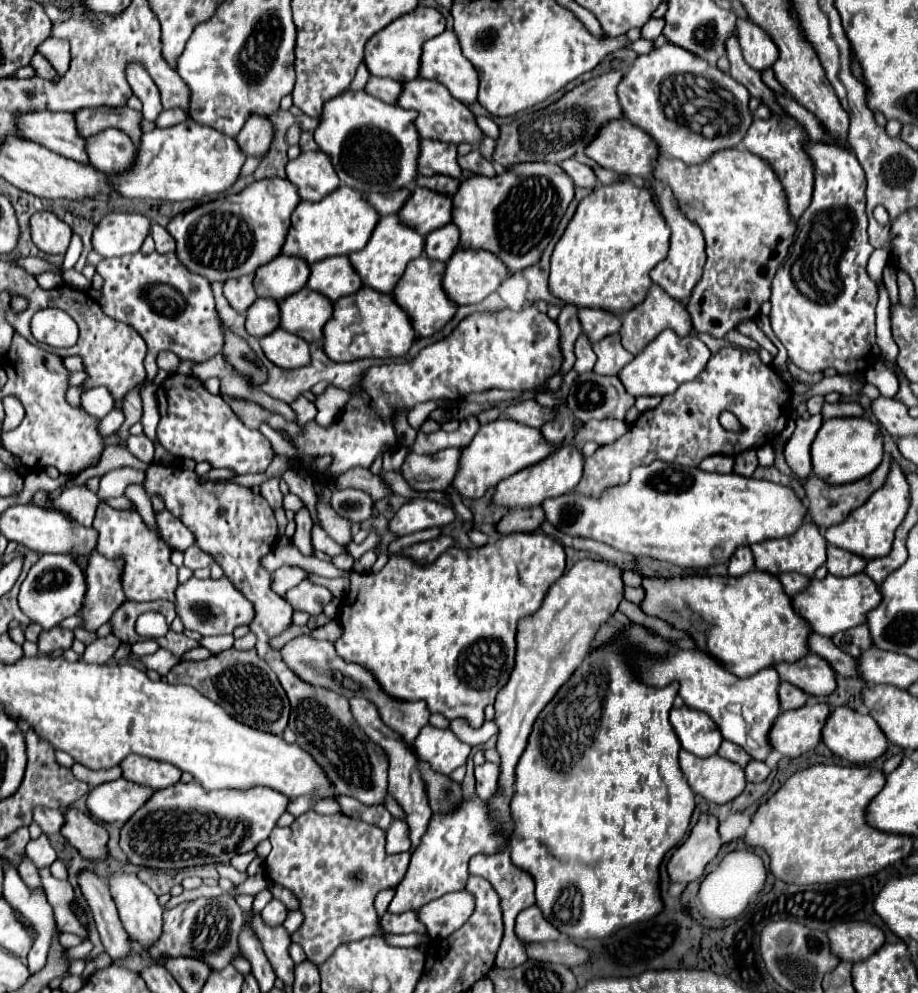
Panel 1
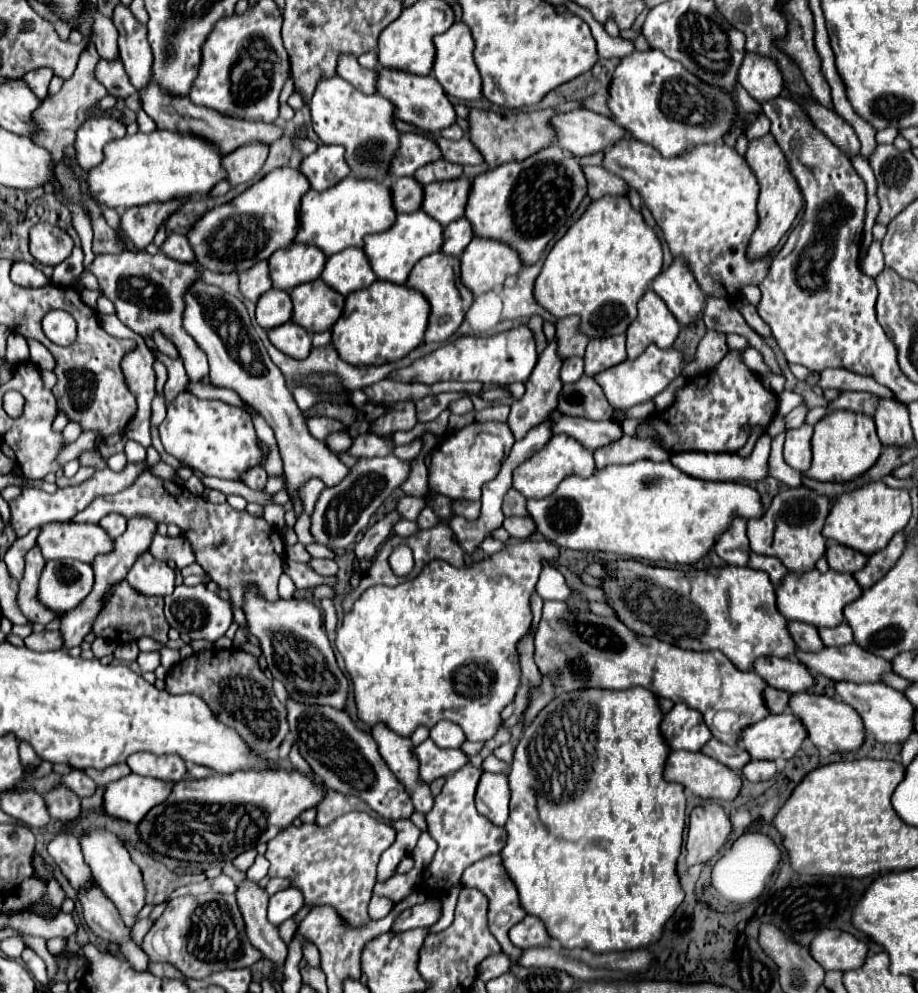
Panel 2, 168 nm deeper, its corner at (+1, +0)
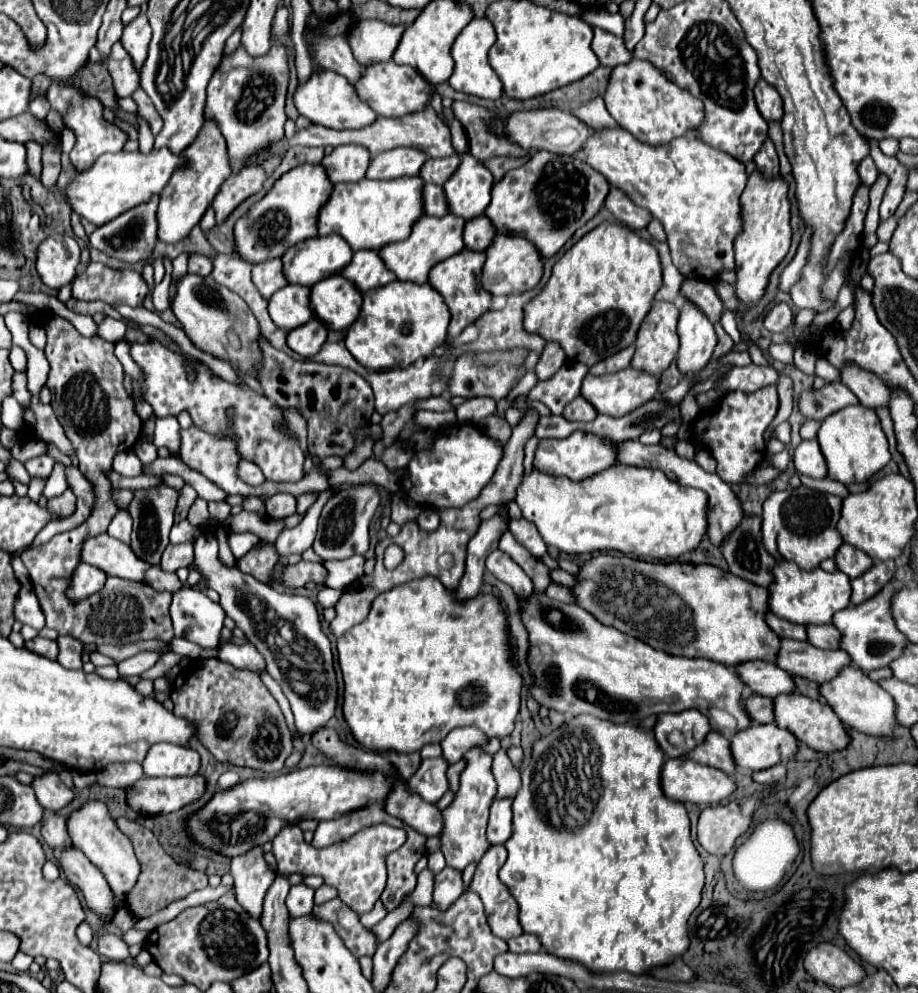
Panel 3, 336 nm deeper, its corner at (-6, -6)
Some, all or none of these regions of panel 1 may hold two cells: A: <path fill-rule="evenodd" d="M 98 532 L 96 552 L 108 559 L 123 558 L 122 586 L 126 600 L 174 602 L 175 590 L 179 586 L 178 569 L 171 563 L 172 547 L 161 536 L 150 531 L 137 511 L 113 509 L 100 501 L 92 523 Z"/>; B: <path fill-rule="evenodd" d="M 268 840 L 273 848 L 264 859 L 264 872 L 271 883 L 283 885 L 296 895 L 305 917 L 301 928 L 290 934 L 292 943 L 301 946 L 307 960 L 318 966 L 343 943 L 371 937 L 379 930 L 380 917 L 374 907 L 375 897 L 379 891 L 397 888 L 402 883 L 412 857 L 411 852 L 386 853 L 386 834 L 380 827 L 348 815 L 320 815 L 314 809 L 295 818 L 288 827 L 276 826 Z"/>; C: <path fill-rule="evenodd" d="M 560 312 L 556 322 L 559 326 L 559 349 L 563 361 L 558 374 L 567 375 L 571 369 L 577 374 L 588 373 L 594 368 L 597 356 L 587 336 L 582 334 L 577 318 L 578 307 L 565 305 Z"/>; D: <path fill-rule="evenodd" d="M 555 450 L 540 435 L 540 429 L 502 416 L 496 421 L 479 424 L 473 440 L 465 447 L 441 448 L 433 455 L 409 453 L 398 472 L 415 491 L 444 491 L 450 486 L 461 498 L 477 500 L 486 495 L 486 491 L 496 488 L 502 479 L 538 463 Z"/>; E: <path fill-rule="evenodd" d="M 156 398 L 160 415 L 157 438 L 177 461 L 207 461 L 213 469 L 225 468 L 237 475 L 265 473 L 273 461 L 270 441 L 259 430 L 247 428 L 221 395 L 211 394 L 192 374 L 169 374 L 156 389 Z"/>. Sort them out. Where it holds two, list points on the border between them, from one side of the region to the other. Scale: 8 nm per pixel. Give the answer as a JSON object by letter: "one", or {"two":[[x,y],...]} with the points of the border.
{"A":"one","B":"one","C":{"two":[[582,334],[575,340],[573,345],[575,358],[572,364],[573,368]]},"D":{"two":[[460,448],[458,465],[452,476],[450,486]]},"E":"one"}

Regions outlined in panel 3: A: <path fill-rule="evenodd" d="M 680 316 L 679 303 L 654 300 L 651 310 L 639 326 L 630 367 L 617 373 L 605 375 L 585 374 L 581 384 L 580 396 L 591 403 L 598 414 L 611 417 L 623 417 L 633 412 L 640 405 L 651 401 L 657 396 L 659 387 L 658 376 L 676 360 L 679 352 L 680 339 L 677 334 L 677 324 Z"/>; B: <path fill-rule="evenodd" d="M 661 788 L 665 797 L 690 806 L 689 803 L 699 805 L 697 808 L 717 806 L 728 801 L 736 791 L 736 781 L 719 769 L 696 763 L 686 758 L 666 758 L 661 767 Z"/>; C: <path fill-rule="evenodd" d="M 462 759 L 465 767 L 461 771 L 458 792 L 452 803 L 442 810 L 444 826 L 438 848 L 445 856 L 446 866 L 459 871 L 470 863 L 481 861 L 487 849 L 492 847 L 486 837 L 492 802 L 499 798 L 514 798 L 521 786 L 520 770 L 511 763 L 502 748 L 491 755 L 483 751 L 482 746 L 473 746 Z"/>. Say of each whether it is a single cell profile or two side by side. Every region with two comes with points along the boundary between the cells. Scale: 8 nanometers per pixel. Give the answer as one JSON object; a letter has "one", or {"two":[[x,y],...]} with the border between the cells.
{"A":{"two":[[630,366],[648,372],[657,378]]},"B":"one","C":{"two":[[492,755],[491,770],[497,788],[492,798],[494,800]]}}

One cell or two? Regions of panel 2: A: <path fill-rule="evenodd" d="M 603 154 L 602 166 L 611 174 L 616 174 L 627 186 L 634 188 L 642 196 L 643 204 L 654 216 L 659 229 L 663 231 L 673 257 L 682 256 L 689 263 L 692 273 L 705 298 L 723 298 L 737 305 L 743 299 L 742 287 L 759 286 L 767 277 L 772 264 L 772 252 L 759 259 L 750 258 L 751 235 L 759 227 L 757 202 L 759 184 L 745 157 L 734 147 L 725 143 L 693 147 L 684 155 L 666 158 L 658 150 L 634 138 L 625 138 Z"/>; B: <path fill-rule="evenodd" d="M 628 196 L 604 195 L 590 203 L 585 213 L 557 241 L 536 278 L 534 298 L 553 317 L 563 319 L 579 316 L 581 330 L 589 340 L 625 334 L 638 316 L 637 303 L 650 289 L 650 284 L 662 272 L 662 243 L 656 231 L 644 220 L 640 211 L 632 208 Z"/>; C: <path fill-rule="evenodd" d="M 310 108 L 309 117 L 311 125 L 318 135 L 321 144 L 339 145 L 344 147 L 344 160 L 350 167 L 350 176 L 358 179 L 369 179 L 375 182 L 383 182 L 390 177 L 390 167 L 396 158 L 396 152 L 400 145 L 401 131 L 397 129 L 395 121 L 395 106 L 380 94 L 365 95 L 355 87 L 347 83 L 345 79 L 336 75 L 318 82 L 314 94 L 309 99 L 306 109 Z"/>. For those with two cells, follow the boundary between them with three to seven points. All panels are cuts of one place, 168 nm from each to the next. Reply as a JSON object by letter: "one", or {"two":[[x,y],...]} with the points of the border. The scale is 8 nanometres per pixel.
{"A":"one","B":"one","C":"one"}

